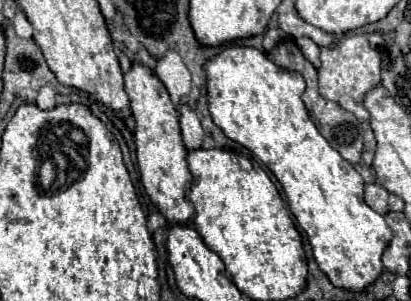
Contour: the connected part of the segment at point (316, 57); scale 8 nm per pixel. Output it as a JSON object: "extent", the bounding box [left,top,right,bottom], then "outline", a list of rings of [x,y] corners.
{"extent":[296,36,320,68],"outline":[[[306,36],[298,38],[296,44],[298,44],[298,48],[302,50],[302,54],[304,54],[316,68],[320,68],[320,48],[318,48],[310,38],[306,38]]]}

